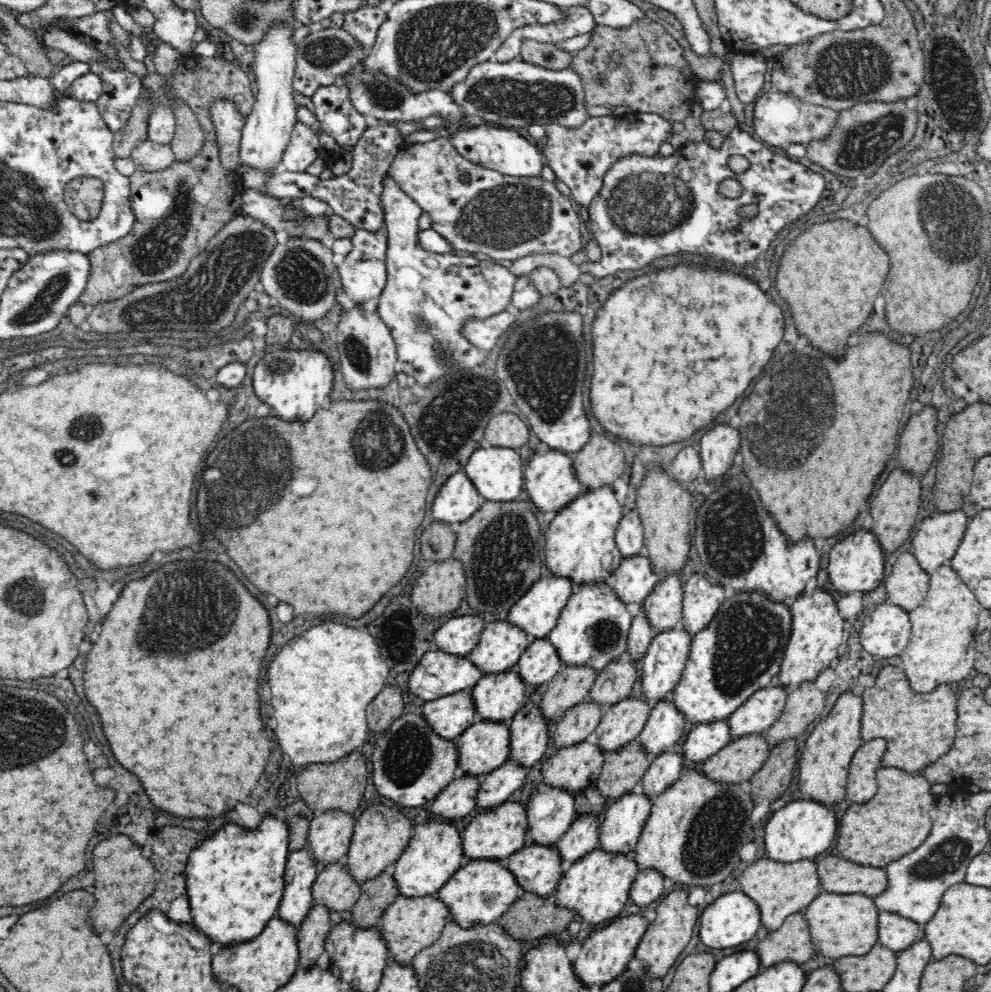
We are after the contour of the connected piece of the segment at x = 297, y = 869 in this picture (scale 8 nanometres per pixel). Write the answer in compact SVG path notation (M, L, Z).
M305 846L288 855L285 866L285 887L278 909L278 916L292 926L306 918L313 906L312 887L320 871L311 852Z

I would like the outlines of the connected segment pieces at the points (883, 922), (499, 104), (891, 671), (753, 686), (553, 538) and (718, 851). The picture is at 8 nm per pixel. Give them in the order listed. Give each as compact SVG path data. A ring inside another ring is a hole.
M880 912L878 916L878 943L899 952L912 946L920 934L920 925L910 918L892 912Z
M517 58L509 62L490 60L474 66L467 78L450 90L450 97L467 118L508 129L532 125L561 125L580 128L587 119L588 108L582 80L574 70L547 70Z
M887 662L877 674L875 685L866 688L861 697L864 704L860 736L864 742L870 742L870 738L888 740L888 750L882 758L884 766L902 768L913 773L930 766L952 748L958 695L948 685L940 685L932 693L916 692L910 688L906 673L895 664Z
M726 587L725 602L712 618L712 622L691 638L689 660L671 695L674 706L681 710L693 726L728 720L738 706L742 706L742 703L760 688L770 687L772 678L779 674L791 628L792 619L788 603L772 602L764 593L736 593Z
M611 486L583 490L566 508L562 508L543 537L546 565L555 576L569 578L576 588L602 585L622 563L623 557L615 542L618 523L623 518L620 504Z
M690 769L678 776L678 780L668 786L661 796L654 800L651 813L647 818L642 834L638 839L631 857L640 869L653 868L659 870L665 878L673 880L672 884L688 884L708 889L712 884L729 880L730 874L736 870L740 848L750 842L754 836L754 828L750 825L750 814L756 806L754 796L744 784L726 784L710 780L703 772Z

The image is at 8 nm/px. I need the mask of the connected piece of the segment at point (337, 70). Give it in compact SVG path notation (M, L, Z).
M332 25L319 32L310 33L297 44L293 89L302 96L311 98L318 88L337 84L340 77L362 66L367 54L357 39L342 27Z

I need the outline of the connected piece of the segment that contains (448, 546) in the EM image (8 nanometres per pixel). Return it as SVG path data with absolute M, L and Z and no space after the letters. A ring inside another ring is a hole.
M433 522L430 526L426 526L420 538L422 562L424 564L442 562L442 560L453 557L456 535L448 523Z

